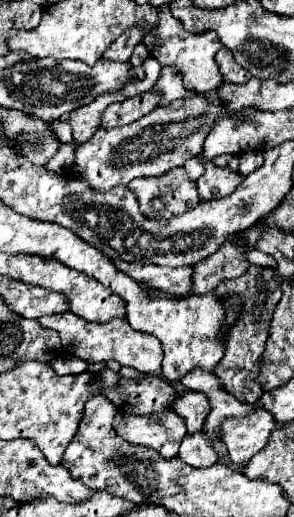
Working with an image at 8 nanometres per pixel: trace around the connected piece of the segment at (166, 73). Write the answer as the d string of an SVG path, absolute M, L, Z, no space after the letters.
M164 67L162 75L158 79L158 83L152 87L152 91L158 91L162 95L162 103L160 105L168 105L174 99L184 99L184 97L192 97L194 93L186 91L182 85L182 75L176 73L174 69Z

